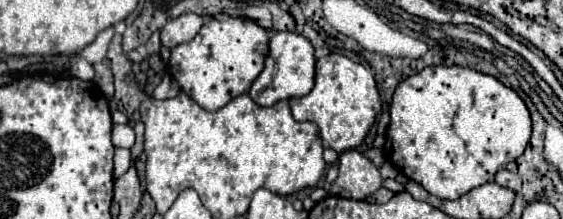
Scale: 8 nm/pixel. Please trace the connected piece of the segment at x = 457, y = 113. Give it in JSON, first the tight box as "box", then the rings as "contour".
{"box":[385,66,531,200],"contour":[[[431,66],[431,68],[425,68],[423,72],[407,78],[405,82],[401,82],[397,86],[397,90],[393,94],[393,102],[391,102],[391,124],[389,124],[387,136],[389,136],[389,140],[387,140],[387,146],[385,146],[385,154],[391,156],[391,162],[393,162],[393,166],[399,172],[403,172],[407,178],[411,178],[413,182],[421,184],[425,190],[429,190],[431,194],[435,194],[439,198],[457,200],[463,194],[467,194],[469,190],[491,182],[499,168],[503,168],[505,164],[513,162],[515,158],[519,158],[523,154],[523,150],[525,150],[525,146],[527,146],[527,142],[531,138],[531,117],[525,102],[517,96],[517,92],[507,88],[507,86],[503,86],[497,78],[481,74],[481,72],[471,70],[471,68],[463,68],[463,66]]]}

